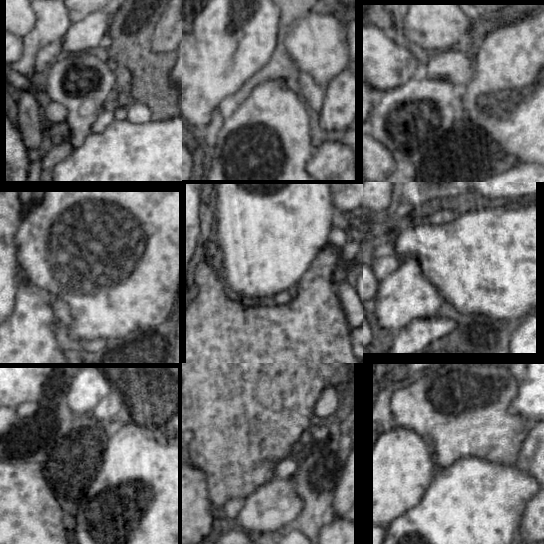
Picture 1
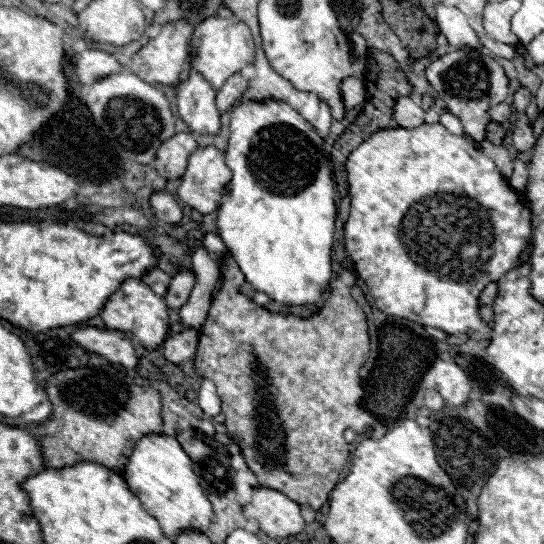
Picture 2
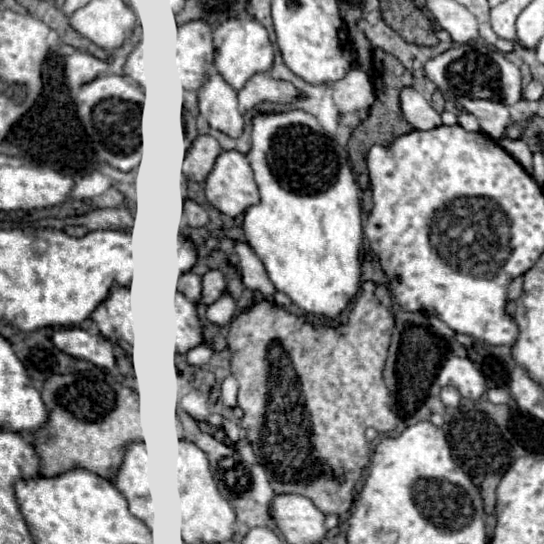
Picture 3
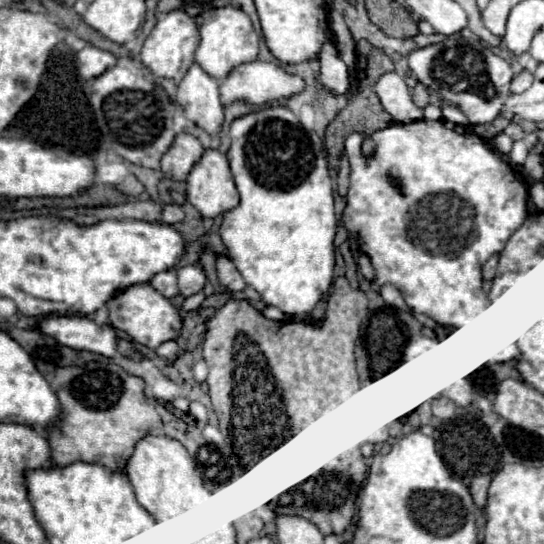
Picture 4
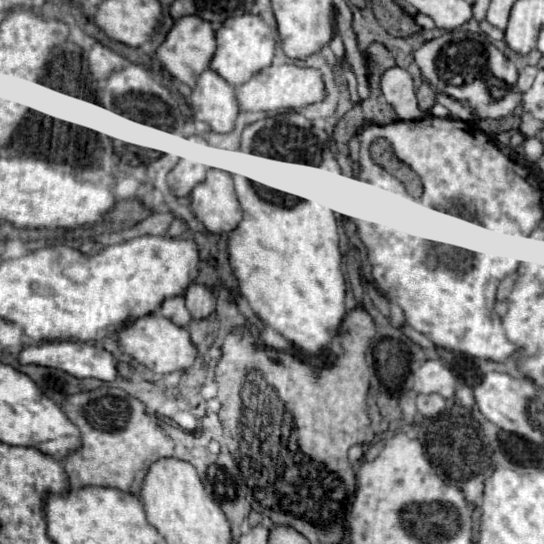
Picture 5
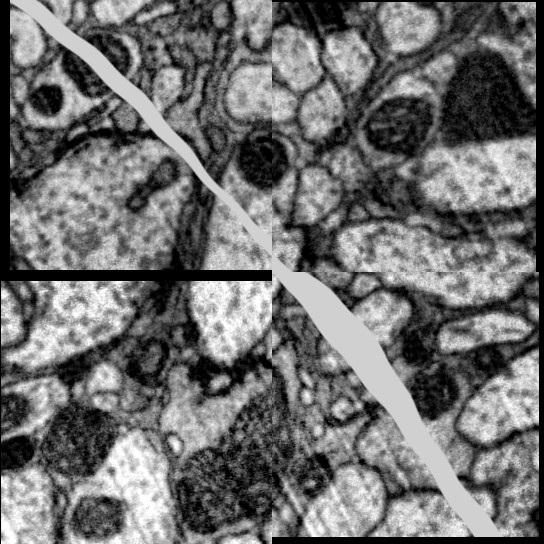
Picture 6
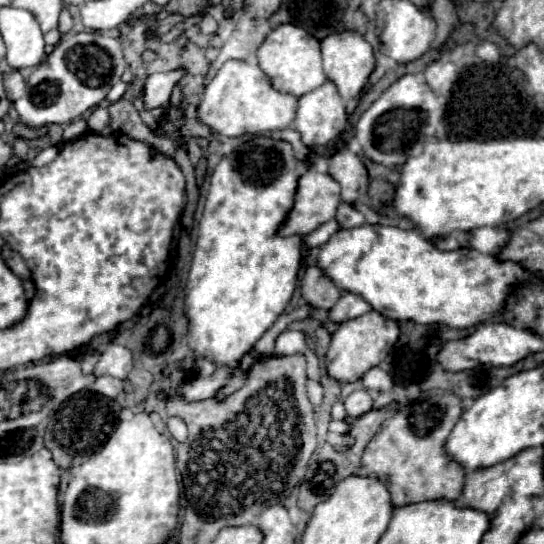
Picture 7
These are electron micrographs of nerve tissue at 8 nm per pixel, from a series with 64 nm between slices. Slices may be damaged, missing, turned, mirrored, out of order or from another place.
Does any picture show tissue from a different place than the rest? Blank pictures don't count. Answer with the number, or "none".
none

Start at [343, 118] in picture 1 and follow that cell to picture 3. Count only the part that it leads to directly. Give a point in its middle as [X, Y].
[216, 101]

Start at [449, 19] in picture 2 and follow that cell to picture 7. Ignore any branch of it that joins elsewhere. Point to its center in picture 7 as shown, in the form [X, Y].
[98, 16]

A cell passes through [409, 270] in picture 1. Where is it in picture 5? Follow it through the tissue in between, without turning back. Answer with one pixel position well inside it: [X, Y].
[152, 342]

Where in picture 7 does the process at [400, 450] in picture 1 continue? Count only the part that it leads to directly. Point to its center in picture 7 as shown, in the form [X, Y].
[344, 531]

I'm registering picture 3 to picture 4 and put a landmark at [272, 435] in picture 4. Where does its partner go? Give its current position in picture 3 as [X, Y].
[299, 449]

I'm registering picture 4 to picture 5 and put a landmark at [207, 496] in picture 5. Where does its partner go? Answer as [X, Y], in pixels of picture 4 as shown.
[200, 481]

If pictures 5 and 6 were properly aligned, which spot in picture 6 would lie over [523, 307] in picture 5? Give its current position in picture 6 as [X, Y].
[12, 314]

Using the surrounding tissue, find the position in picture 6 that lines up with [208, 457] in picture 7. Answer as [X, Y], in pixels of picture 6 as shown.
[202, 471]

